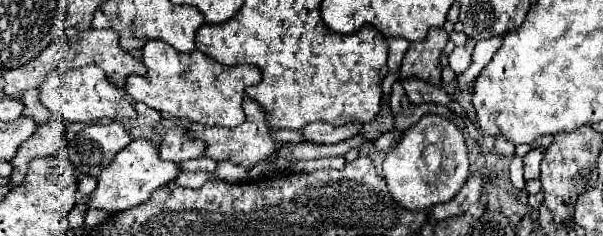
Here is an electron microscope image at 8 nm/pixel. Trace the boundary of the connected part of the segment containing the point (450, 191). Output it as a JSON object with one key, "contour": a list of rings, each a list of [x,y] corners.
{"contour":[[[422,116],[384,158],[384,180],[392,198],[406,210],[418,212],[434,204],[450,202],[468,180],[468,150],[464,134],[442,116]]]}

